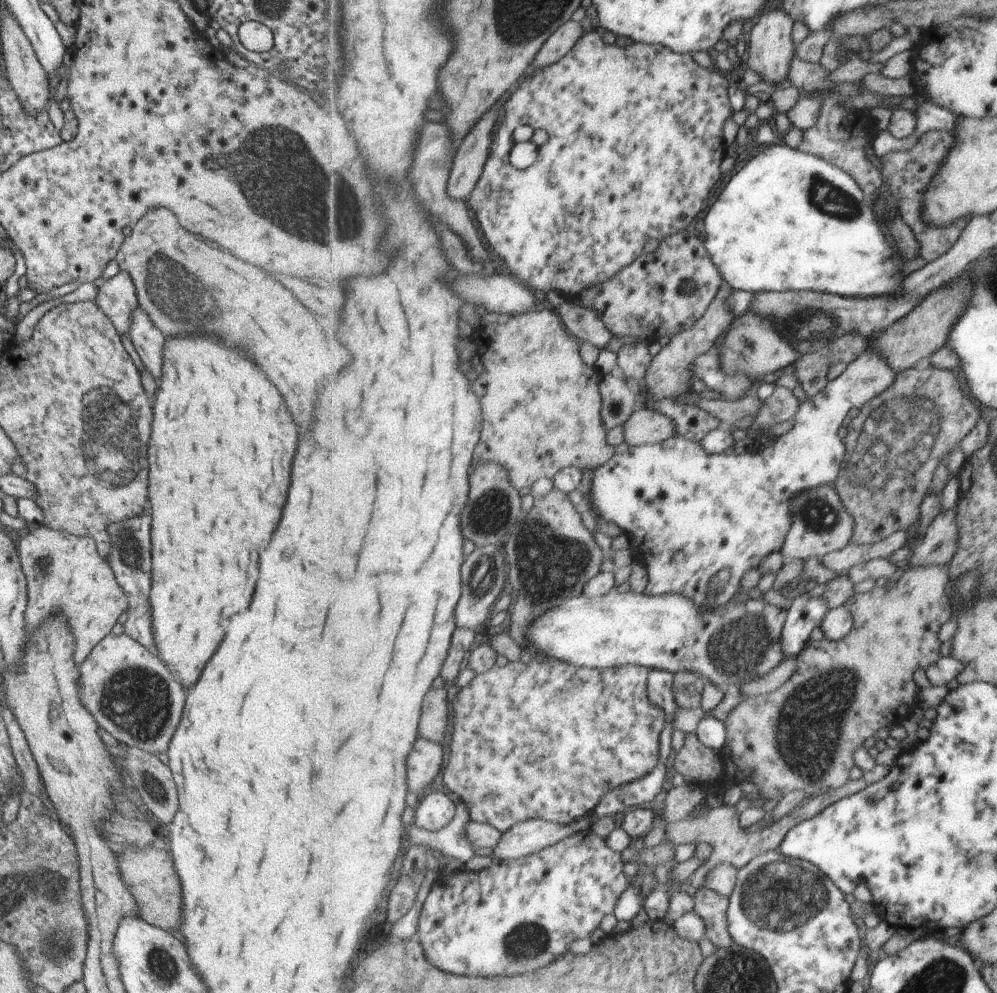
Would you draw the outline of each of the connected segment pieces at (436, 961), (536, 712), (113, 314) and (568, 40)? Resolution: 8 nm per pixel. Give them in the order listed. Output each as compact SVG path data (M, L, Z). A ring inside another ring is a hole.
M587 829L586 831L568 836L561 840L561 842L548 846L539 852L517 860L498 861L480 871L463 870L463 872L455 871L454 873L447 873L434 883L431 892L424 900L425 904L423 905L419 919L418 942L424 948L428 962L439 970L448 972L451 975L505 977L515 976L515 974L525 974L525 972L535 972L539 968L549 966L559 956L567 954L567 950L571 948L571 944L575 940L589 938L597 928L600 928L605 916L615 910L615 904L617 904L619 896L627 890L627 887L631 886L631 878L625 876L624 863L625 860L622 853L613 850L607 844L606 839L591 833L590 829Z
M546 657L542 662L534 659L528 664L523 664L521 661L509 661L504 667L495 666L489 672L478 674L459 689L452 702L455 724L453 728L455 730L453 730L451 739L451 754L448 764L444 768L442 780L451 795L458 796L467 804L471 820L492 824L502 833L509 831L517 822L523 822L529 818L545 818L545 820L561 822L562 825L570 825L583 817L590 816L608 792L645 778L657 768L661 760L661 735L665 728L666 716L663 709L653 705L649 700L647 683L650 669L641 665L592 669L591 667L575 666L553 657Z
M118 271L98 287L93 302L107 315L118 334L126 333L130 323L130 312L138 306L131 277Z
M568 21L554 32L545 42L544 46L537 53L533 59L531 68L525 74L537 73L544 71L546 68L552 67L556 62L567 56L569 51L574 49L574 46L579 42L583 35L580 30L579 24Z

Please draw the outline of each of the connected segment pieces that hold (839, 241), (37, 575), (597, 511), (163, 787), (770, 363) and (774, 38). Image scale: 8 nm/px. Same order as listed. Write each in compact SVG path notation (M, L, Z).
M769 144L765 150L755 155L740 171L733 175L721 191L719 200L713 203L713 208L708 210L704 218L704 230L706 232L706 247L711 253L715 264L723 273L725 282L729 283L736 290L752 291L760 293L765 291L787 292L787 290L823 290L843 296L879 296L879 294L902 295L902 288L905 287L905 278L901 274L901 256L895 258L895 250L887 242L883 230L868 197L858 182L847 174L842 168L837 168L825 159L804 153L789 146Z
M36 524L17 544L17 550L26 580L27 604L24 624L30 633L39 623L50 619L51 612L64 618L74 636L72 659L76 665L91 652L91 649L109 635L117 618L128 607L128 602L115 580L108 562L99 556L96 544L86 536L75 536L68 532Z
M873 347L866 349L860 354L853 362L848 364L847 368L832 381L828 381L827 386L816 395L806 399L800 406L799 412L796 414L795 419L791 423L792 426L785 434L779 438L775 438L772 442L745 444L738 447L732 454L713 454L707 452L707 449L699 441L693 441L683 436L675 436L672 439L663 440L661 442L653 442L653 444L641 445L638 447L629 446L623 453L618 453L610 460L609 463L602 464L597 467L592 474L592 487L590 488L590 502L585 502L594 516L599 516L602 521L610 525L617 525L623 532L630 534L634 543L634 549L639 559L643 560L648 566L649 584L645 594L651 596L668 595L671 593L679 593L684 597L690 597L697 605L707 605L707 586L713 574L717 574L723 568L731 568L733 570L733 580L727 584L727 590L721 592L714 602L719 607L725 607L731 601L731 598L739 592L741 588L741 580L743 576L753 570L759 568L761 562L773 554L773 552L782 552L783 545L785 544L787 535L792 529L794 523L794 505L792 500L802 492L810 491L814 488L824 487L825 485L835 486L836 480L840 474L844 472L846 455L848 448L845 441L839 438L839 428L843 424L843 420L849 416L849 412L853 408L862 408L875 397L884 393L889 387L895 384L898 372L890 367L889 361L885 355L878 353Z
M135 747L127 748L126 758L119 759L122 772L150 814L159 822L169 824L177 812L177 794L169 768L156 755Z
M753 309L737 317L726 330L720 346L721 368L728 375L747 375L762 379L781 368L791 366L801 358L801 353L783 335L777 332L771 320L759 316Z
M773 5L765 10L753 26L749 39L749 51L747 64L762 80L777 84L785 82L789 78L791 65L796 57L796 42L793 42L794 20L784 11L780 5Z

